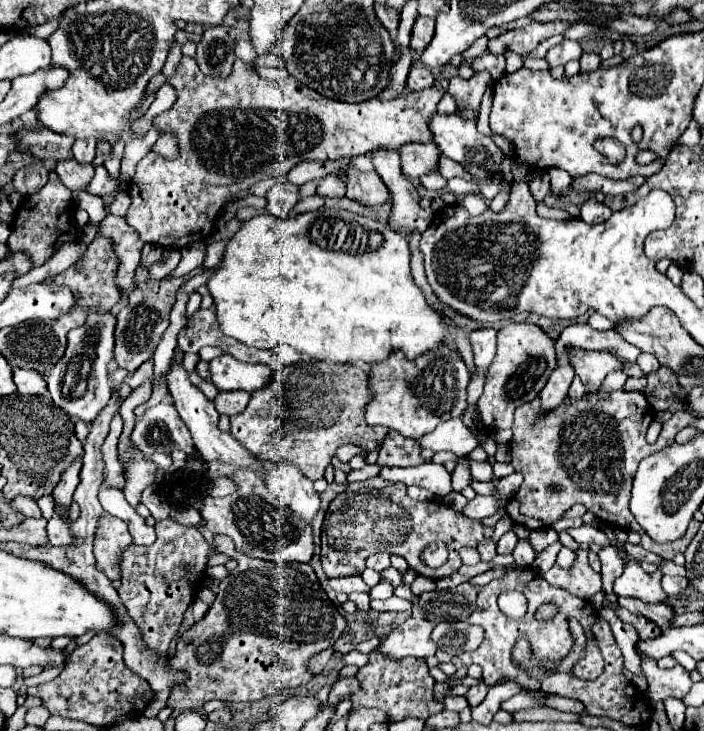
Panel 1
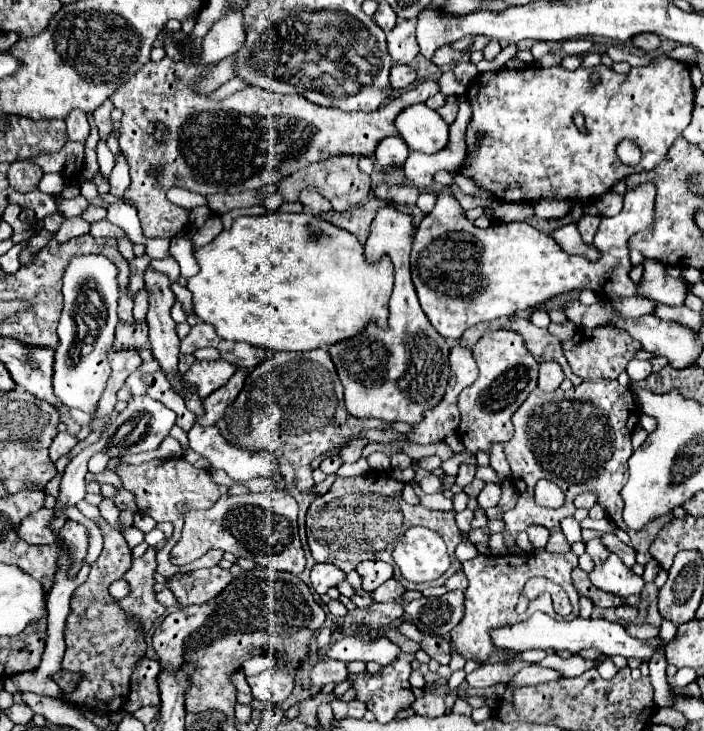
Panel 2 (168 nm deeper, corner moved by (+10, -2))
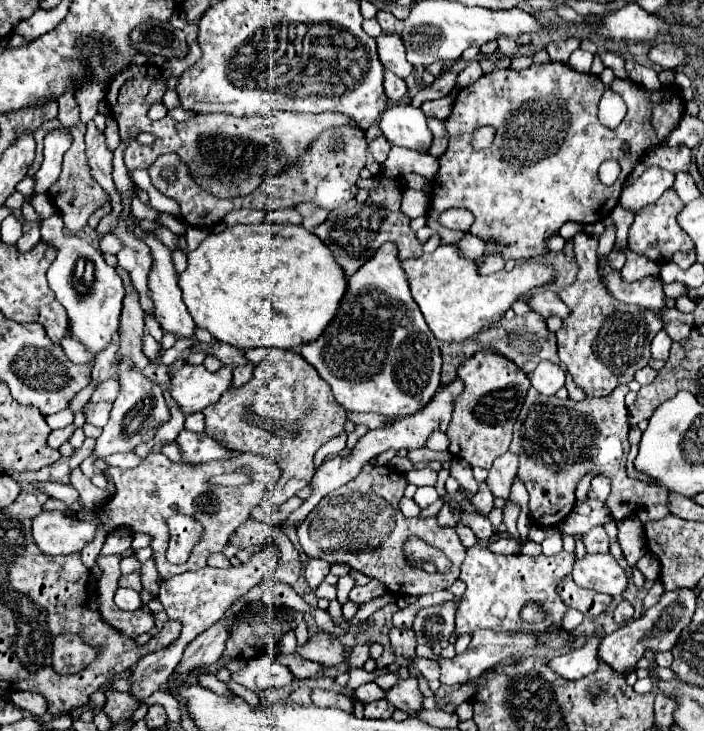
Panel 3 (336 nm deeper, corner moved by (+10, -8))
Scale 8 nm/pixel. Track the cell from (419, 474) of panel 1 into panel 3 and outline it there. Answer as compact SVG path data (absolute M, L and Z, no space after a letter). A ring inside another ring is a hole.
M420 486L414 494L414 500L420 508L428 508L430 504L434 504L438 500L438 492L434 486Z

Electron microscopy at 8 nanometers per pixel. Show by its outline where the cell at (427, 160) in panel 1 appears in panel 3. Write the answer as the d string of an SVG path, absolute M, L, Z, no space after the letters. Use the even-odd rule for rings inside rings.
M384 136L376 138L376 140L370 144L370 152L372 152L374 160L382 164L382 162L388 158L388 152L390 152L390 144L388 144L388 140L384 140Z

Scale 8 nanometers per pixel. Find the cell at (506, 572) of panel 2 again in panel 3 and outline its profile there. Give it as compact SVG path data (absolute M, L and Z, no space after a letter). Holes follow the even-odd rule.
M474 546L472 550L468 548L466 558L462 562L460 570L460 580L466 582L466 592L458 604L458 614L456 614L456 638L464 634L474 634L480 628L492 628L492 630L510 630L510 628L520 628L522 620L518 618L520 608L530 600L536 600L542 604L542 608L548 612L546 626L558 624L562 626L562 618L568 612L568 606L564 600L560 600L556 592L556 584L572 574L572 564L574 564L574 554L572 552L558 552L554 556L524 556L524 554L512 554L512 556L496 556L488 552L484 546Z

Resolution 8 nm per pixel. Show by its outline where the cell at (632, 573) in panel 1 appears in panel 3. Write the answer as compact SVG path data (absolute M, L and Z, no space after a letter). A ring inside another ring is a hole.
M586 554L584 558L576 558L572 578L582 588L610 596L620 596L628 586L628 576L612 554Z

